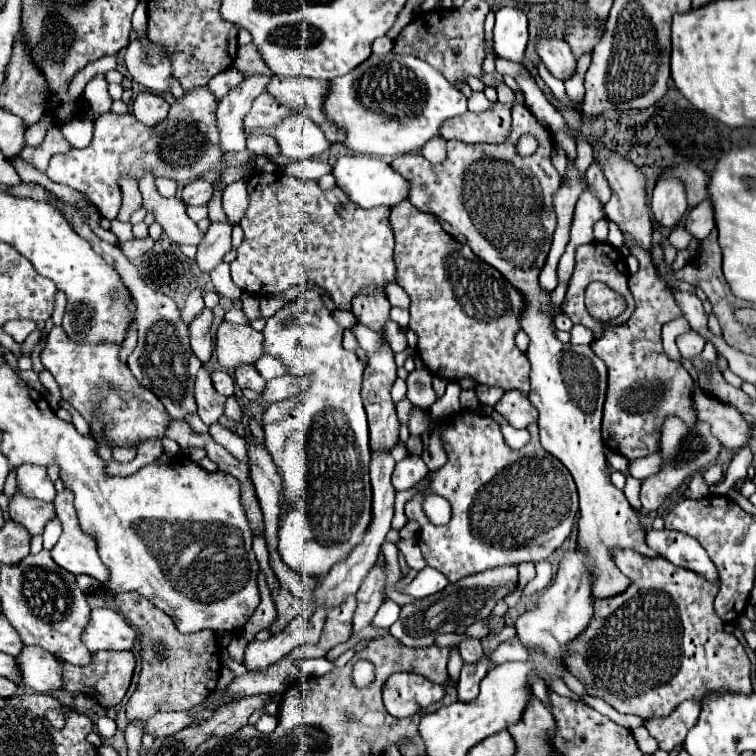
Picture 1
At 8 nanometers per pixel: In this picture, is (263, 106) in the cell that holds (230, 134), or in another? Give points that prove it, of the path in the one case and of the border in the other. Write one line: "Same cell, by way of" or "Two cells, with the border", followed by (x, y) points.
Two cells, with the border (245, 130), (243, 120), (251, 109), (252, 101), (257, 96), (260, 96), (262, 91), (265, 91)

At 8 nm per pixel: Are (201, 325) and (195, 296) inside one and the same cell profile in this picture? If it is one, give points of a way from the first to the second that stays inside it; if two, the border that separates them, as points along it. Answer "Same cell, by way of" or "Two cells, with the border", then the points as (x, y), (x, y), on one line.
Two cells, with the border (188, 325), (190, 325), (190, 323), (194, 320), (194, 317), (199, 316), (199, 314), (201, 314), (201, 312), (203, 312), (203, 310), (206, 308)

